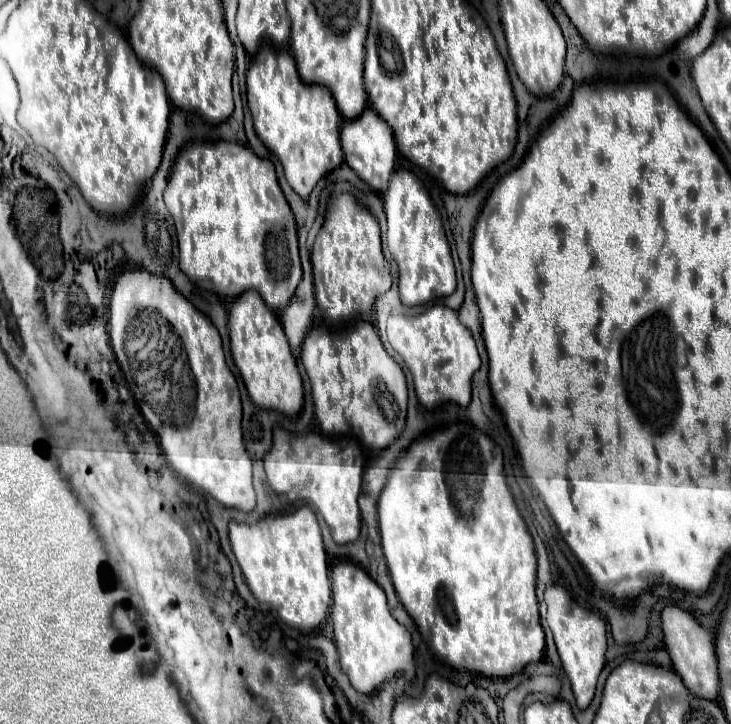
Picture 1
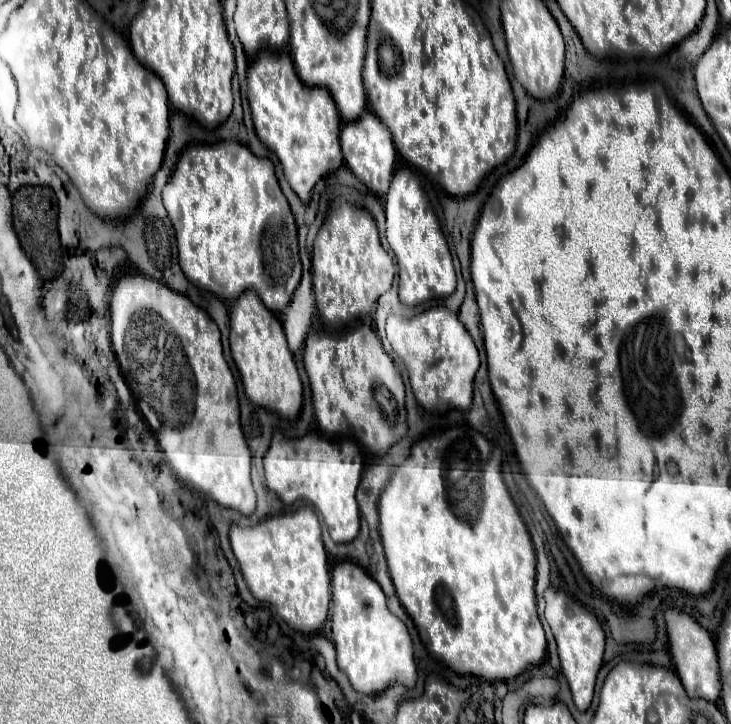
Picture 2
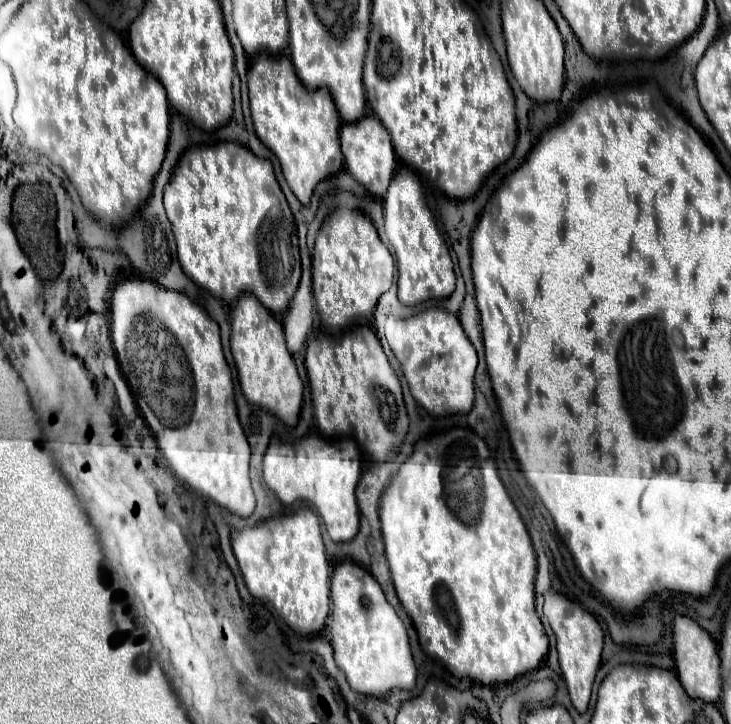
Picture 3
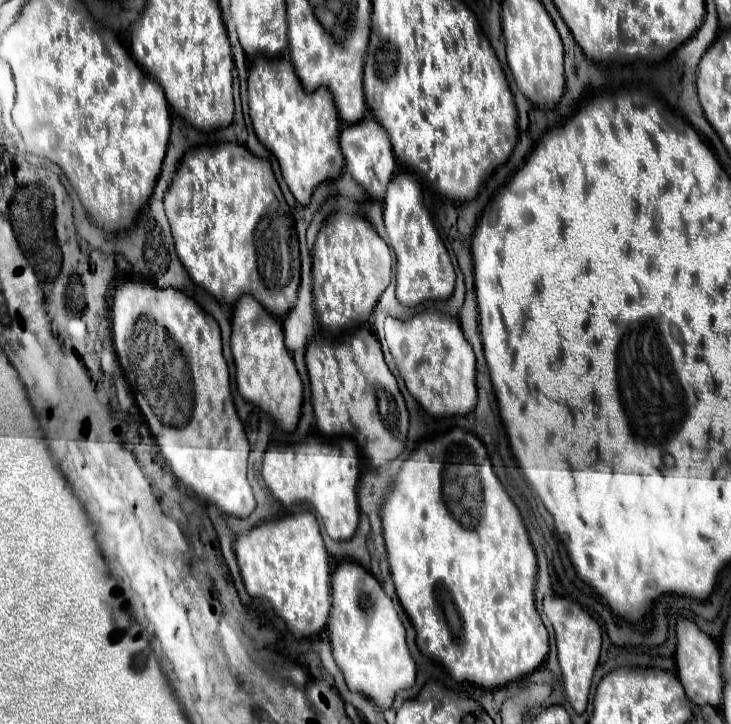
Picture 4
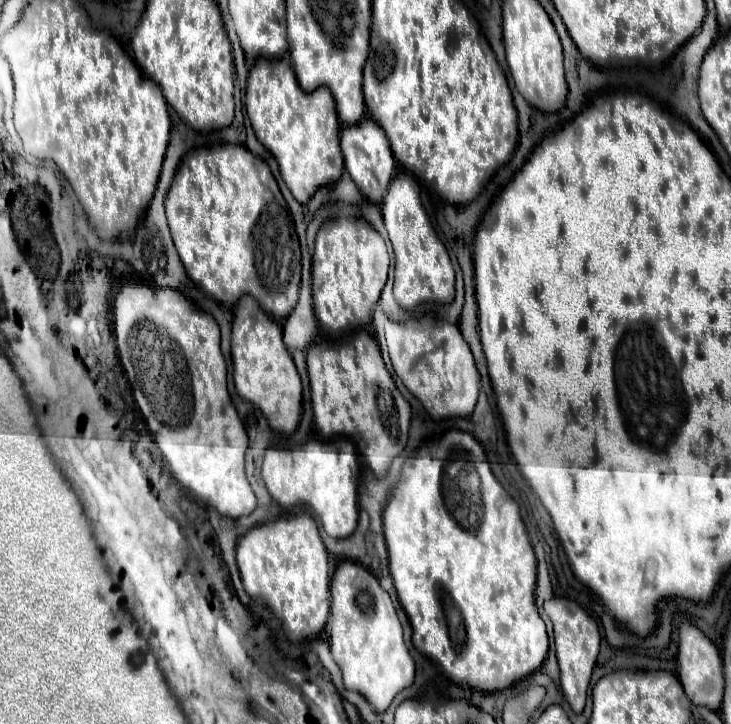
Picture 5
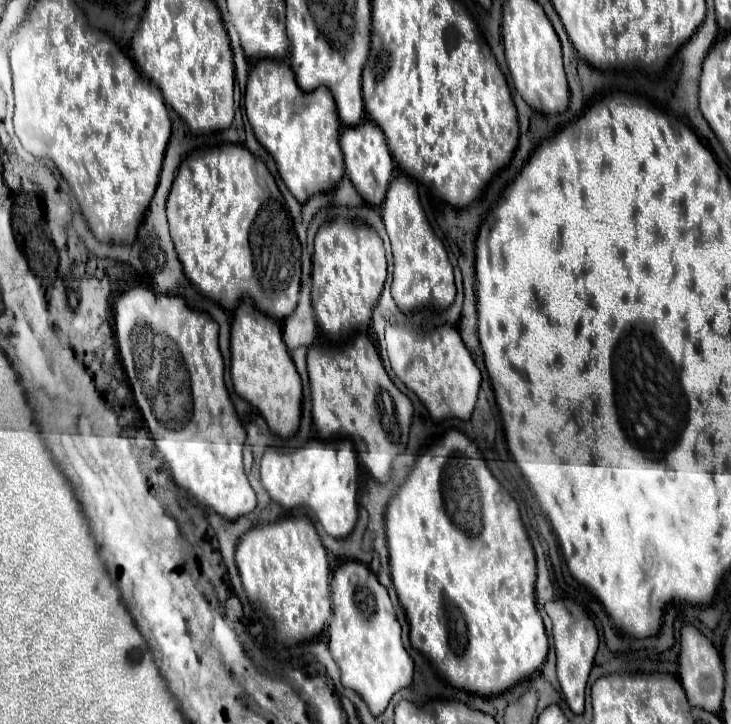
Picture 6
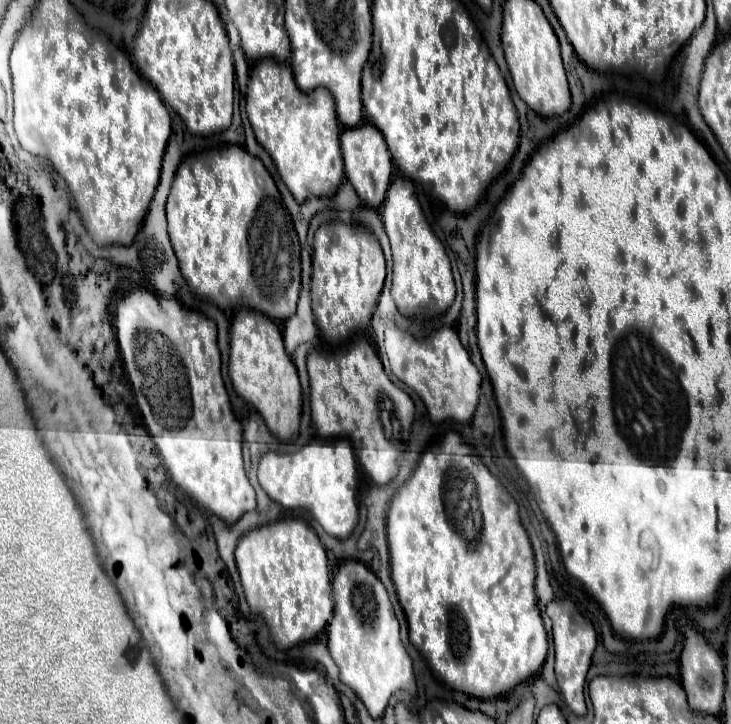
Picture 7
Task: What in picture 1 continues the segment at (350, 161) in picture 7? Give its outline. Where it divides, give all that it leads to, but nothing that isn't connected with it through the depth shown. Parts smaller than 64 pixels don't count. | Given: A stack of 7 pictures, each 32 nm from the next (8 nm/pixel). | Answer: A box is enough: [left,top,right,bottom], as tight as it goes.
[340,108,396,192]

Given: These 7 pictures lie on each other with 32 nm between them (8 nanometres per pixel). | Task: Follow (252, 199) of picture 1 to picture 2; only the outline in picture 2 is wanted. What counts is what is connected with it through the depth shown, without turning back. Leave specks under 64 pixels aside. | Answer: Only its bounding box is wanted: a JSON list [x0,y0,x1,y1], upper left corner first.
[164,142,302,312]

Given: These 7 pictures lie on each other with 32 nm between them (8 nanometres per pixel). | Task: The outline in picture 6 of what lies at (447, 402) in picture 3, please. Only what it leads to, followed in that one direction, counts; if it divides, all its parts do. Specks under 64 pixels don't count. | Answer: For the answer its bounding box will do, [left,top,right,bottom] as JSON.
[386,324,482,422]

